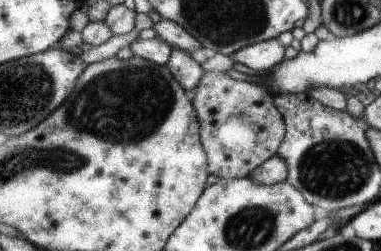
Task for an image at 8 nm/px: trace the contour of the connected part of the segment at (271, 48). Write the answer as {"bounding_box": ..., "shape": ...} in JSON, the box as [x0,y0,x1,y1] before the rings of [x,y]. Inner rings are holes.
{"bounding_box":[229,38,284,72],"shape":[[[272,38],[241,47],[229,56],[232,61],[260,72],[269,70],[282,60],[284,48],[276,38]]]}

